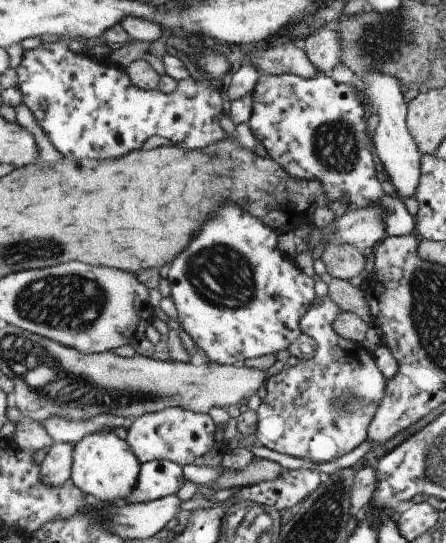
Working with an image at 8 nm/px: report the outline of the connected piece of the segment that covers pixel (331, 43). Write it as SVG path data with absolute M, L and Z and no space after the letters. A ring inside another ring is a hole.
M328 25L313 33L304 42L304 51L319 74L330 74L342 62L342 44L336 26Z

